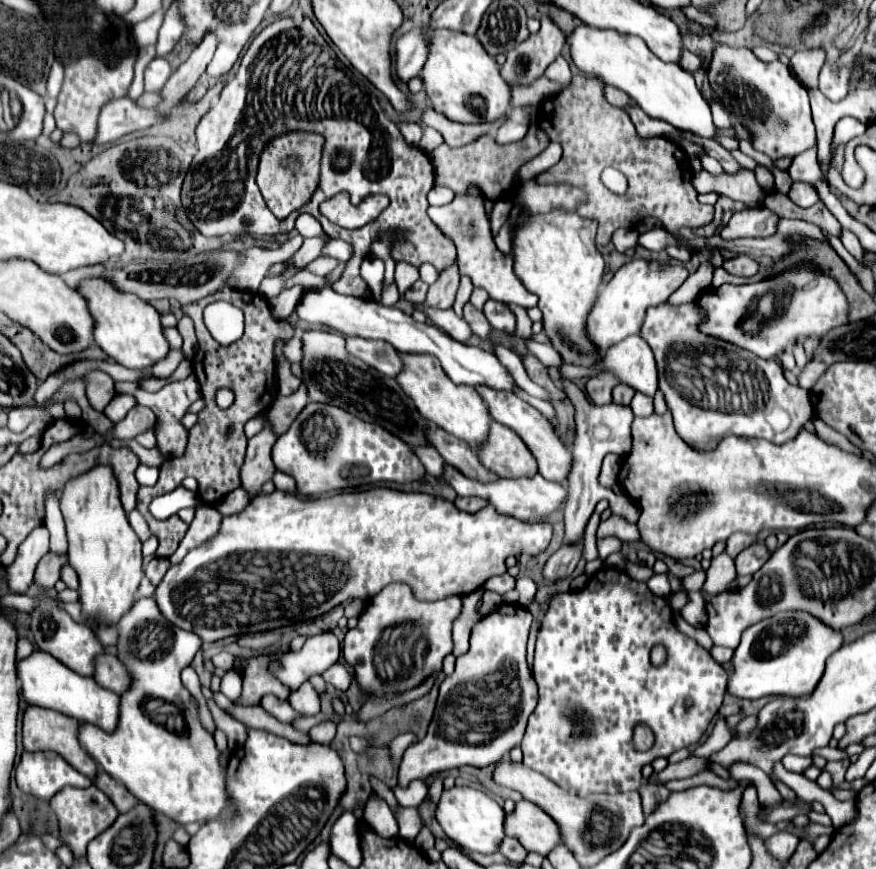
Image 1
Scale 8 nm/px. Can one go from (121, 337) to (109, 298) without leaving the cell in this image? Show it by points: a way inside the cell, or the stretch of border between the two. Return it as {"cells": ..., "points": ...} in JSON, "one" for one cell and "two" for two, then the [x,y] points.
{"cells":"one","points":[[114,318]]}

